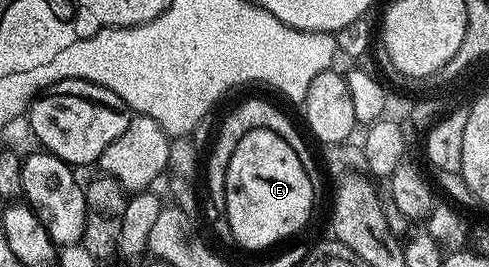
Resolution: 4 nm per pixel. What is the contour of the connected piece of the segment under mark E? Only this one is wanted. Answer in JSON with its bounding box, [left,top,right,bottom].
[226,127,316,251]

